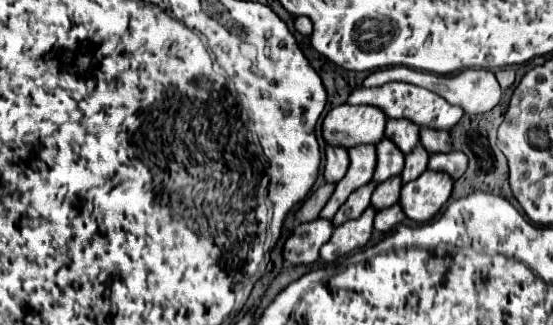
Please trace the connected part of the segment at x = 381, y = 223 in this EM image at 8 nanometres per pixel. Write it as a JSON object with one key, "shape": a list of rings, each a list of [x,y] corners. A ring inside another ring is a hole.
{"shape":[[[399,204],[391,206],[389,210],[379,210],[375,214],[375,230],[383,232],[383,234],[395,230],[403,222],[405,222],[405,214],[403,214],[403,210],[401,210]]]}

